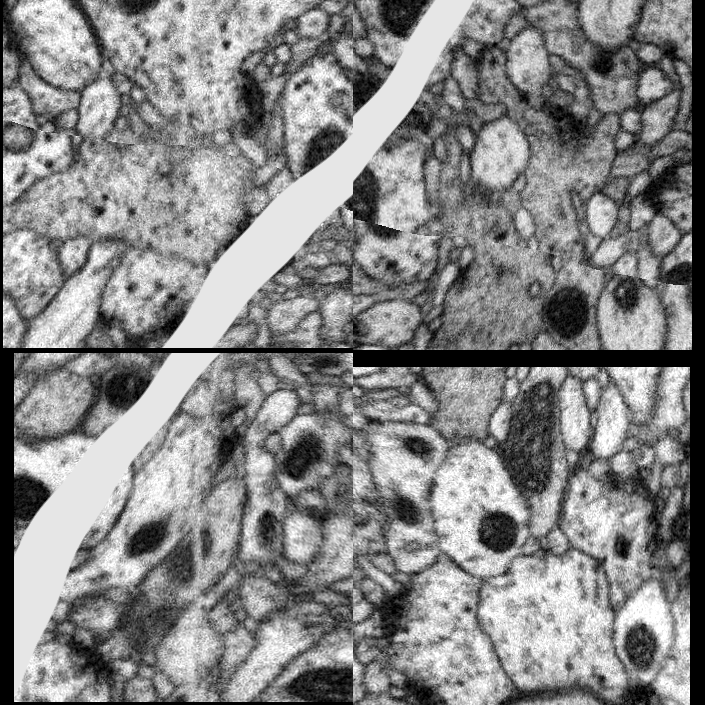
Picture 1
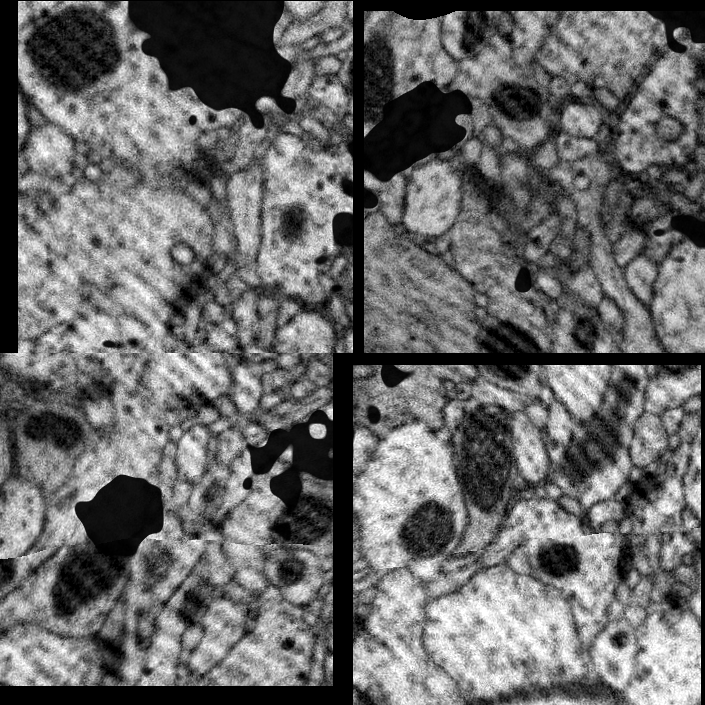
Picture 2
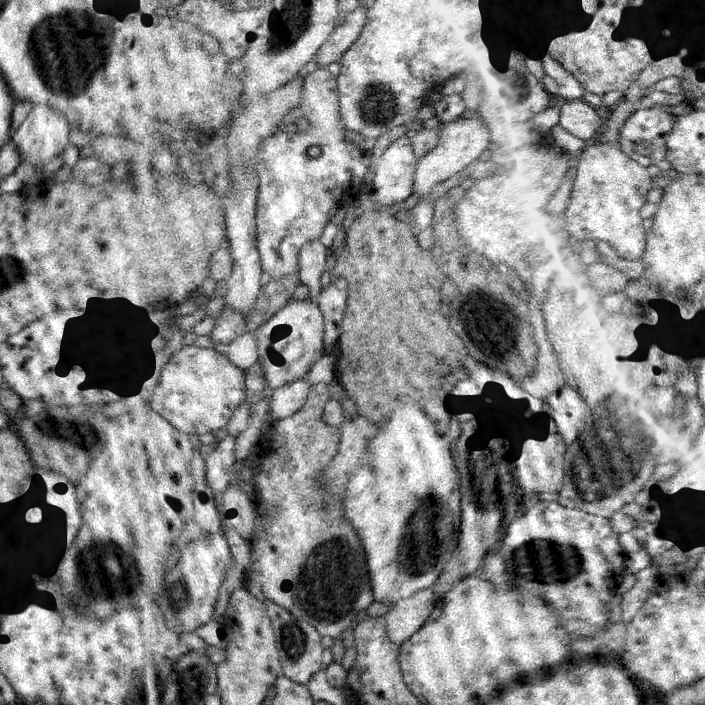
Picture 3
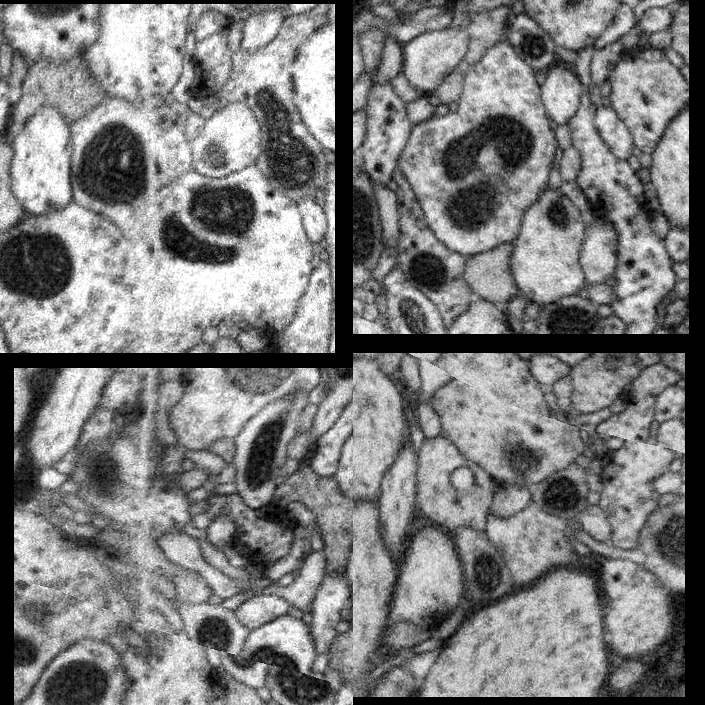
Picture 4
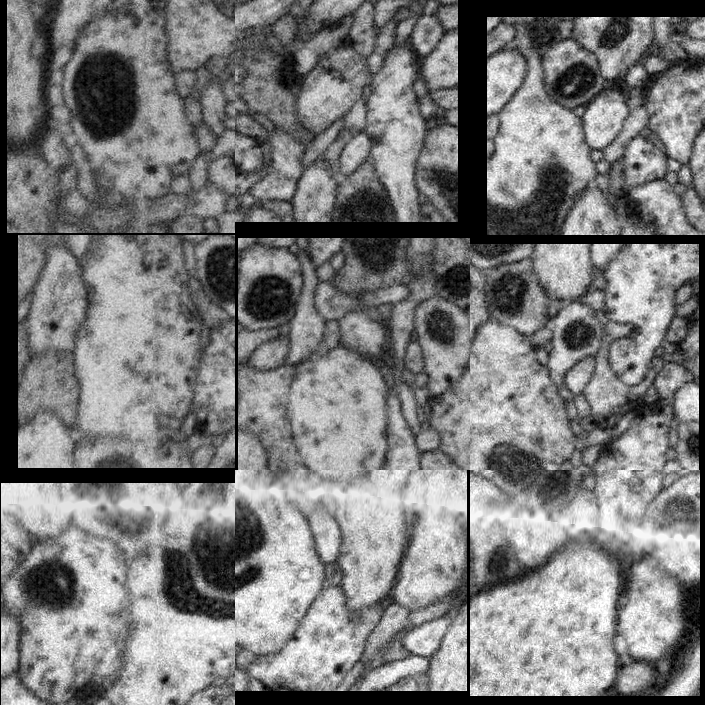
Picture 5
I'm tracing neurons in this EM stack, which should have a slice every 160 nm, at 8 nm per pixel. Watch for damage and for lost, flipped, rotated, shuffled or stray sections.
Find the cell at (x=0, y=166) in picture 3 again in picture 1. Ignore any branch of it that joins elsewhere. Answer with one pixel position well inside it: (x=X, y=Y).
(x=46, y=100)

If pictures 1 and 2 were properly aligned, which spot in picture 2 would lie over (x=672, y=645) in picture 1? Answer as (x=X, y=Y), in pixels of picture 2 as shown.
(x=647, y=663)

